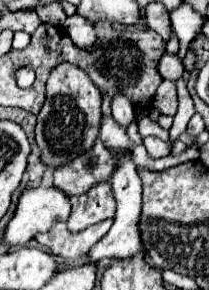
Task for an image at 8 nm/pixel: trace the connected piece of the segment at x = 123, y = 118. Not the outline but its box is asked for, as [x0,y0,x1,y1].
[111,93,135,127]

